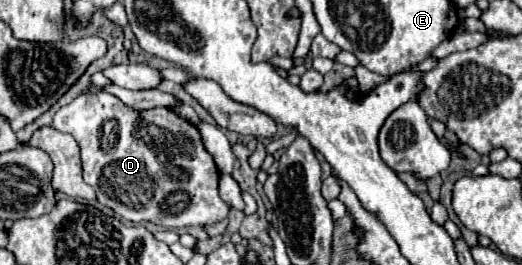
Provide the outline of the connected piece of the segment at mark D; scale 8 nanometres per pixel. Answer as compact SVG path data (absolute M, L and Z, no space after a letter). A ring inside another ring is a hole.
M106 92L82 94L72 100L68 106L60 108L54 116L52 126L60 132L68 132L76 138L82 152L84 180L96 190L96 198L100 204L112 208L116 214L130 222L154 222L164 228L182 228L182 226L210 226L226 218L230 210L226 202L218 196L218 180L220 170L212 158L212 154L204 148L202 136L194 124L180 118L170 108L152 108L152 110L132 110L116 96ZM158 126L160 140L156 132L150 132L150 138L142 138L142 130Z

